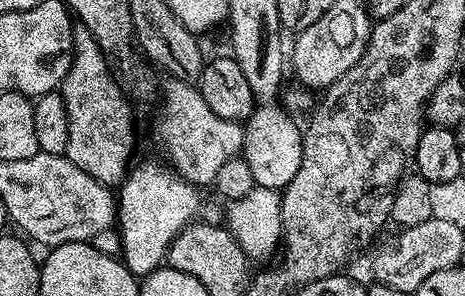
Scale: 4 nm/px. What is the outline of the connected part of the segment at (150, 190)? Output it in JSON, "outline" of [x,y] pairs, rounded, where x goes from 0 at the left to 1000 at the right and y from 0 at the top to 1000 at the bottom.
{"outline":[[[340,541],[288,551],[260,611],[247,662],[249,753],[260,787],[258,875],[297,939],[318,932],[357,889],[368,818],[404,757],[417,753],[432,716],[426,625],[404,622],[361,551]]]}

